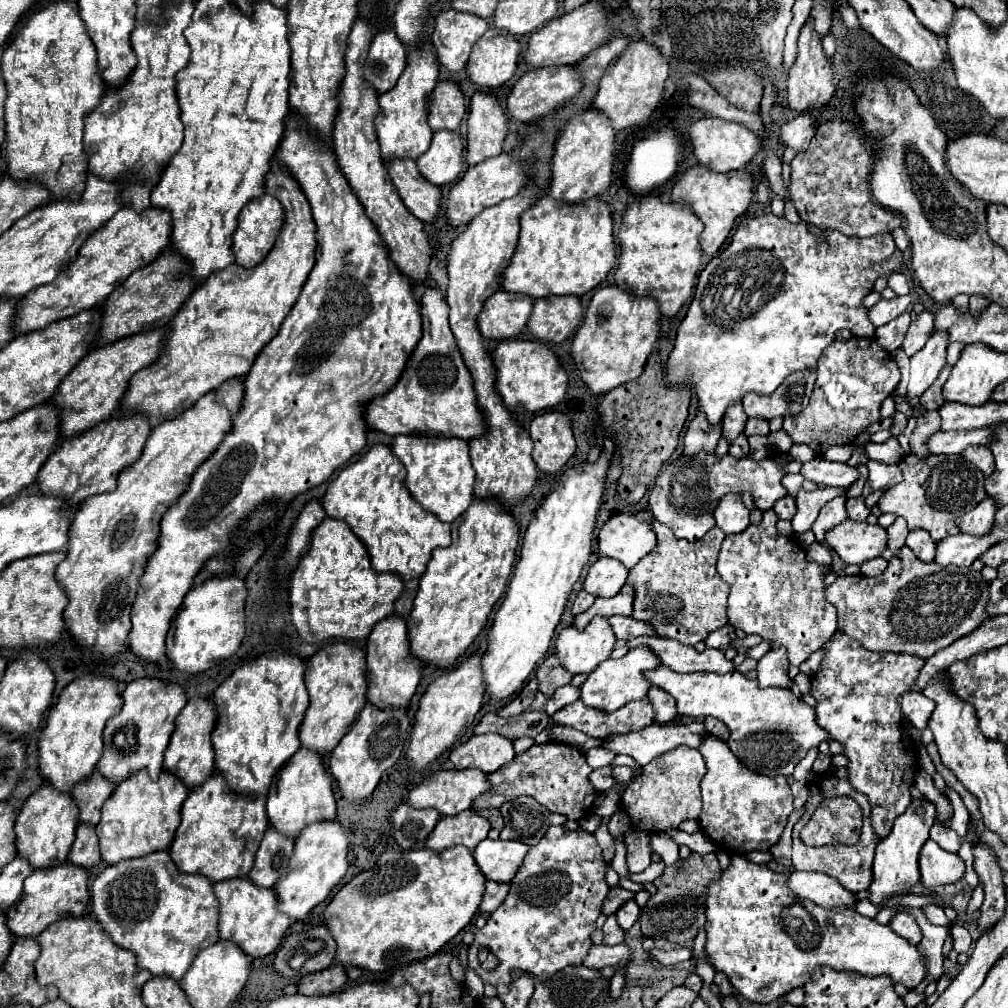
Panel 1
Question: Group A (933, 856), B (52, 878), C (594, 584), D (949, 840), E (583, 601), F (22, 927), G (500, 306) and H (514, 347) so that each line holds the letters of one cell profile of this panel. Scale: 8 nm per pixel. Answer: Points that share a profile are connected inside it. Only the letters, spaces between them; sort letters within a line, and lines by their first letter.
A
B F
C
D
E
G
H

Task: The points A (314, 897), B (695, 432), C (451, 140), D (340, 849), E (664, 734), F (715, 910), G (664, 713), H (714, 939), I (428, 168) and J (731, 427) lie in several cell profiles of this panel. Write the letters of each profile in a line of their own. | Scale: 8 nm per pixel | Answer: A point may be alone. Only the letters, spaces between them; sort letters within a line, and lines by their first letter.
A D
B
C I
E
F H
G
J

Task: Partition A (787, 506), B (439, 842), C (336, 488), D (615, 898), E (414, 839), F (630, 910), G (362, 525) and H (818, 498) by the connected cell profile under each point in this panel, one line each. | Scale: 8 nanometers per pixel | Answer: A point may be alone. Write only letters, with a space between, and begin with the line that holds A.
A
B
C G
D
E
F
H

